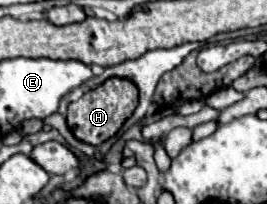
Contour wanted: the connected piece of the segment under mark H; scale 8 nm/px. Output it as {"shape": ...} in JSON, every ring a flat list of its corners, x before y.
{"shape":[[115,76,107,78,101,86,97,86,95,90,85,92,79,100,75,100,75,102,69,104,69,110,67,110,69,130,81,142,87,142,87,144,93,144,93,146,103,144,133,114,133,110,137,106,137,100,139,100,137,94,139,94,139,90,137,90,137,86,131,80,127,80,127,78,115,78]]}

